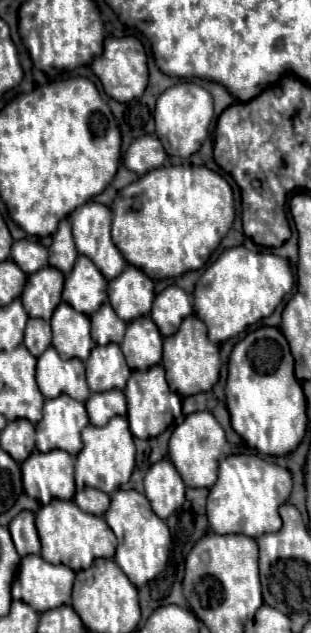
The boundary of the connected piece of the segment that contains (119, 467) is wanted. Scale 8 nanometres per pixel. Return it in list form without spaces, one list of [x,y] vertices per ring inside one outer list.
[[[115,416],[105,426],[87,426],[83,430],[83,450],[75,458],[75,482],[77,486],[99,488],[107,494],[127,484],[135,468],[135,444],[125,418]]]

